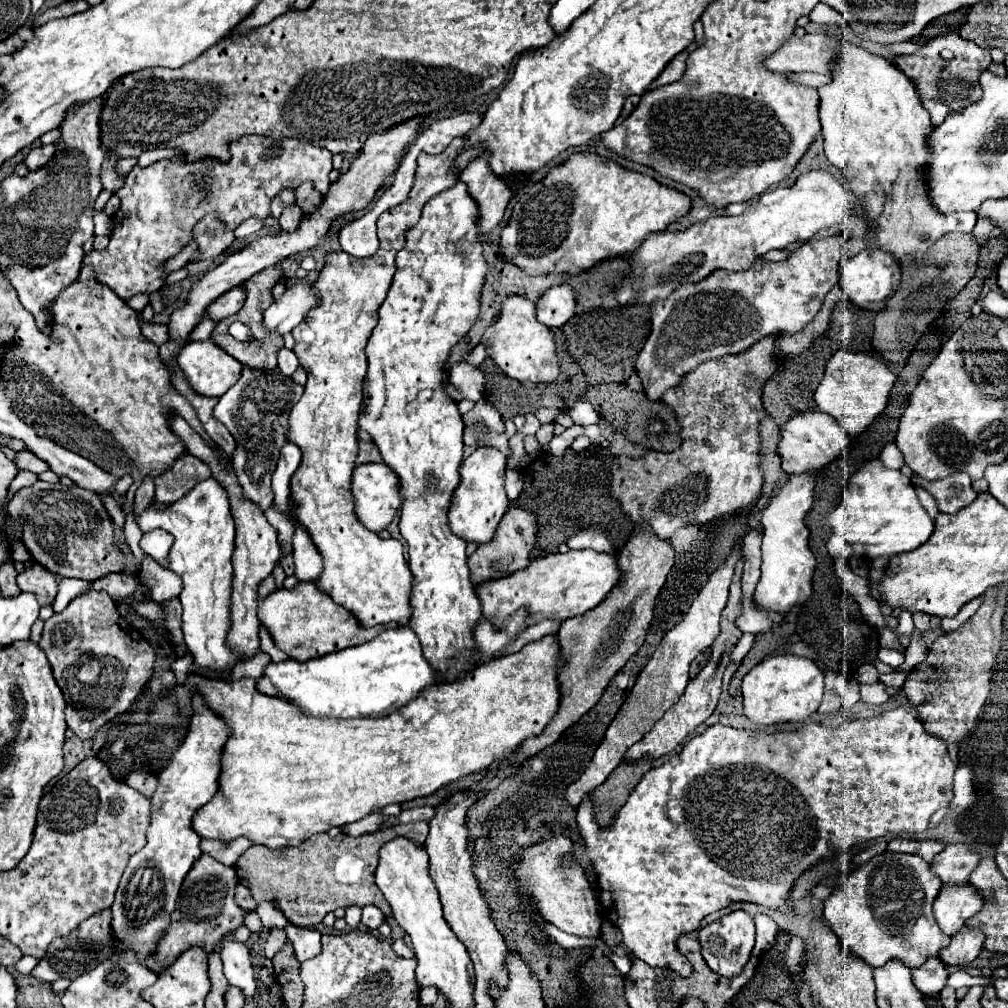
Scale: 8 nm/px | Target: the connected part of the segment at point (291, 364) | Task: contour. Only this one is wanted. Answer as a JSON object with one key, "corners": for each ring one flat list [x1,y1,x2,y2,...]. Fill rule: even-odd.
{"corners":[[285,346,277,350,277,362,279,362,281,374,285,374,285,376,291,376,297,370,297,366,299,366,299,360,297,360,295,352,285,348]]}

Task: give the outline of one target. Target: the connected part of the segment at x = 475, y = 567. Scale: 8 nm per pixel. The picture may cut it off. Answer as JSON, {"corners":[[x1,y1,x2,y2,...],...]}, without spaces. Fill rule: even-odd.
{"corners":[[511,508,503,520,499,522,493,538,485,544,479,544,477,550,469,556,467,564,471,570,471,582,473,586,481,586,487,580,499,580,505,578,529,564,529,552,535,544,535,516,527,510]]}

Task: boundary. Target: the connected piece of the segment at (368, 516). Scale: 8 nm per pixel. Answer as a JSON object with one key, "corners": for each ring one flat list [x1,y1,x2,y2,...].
{"corners":[[361,464,353,470,357,518,373,532,385,530,401,506,399,480,387,464]]}

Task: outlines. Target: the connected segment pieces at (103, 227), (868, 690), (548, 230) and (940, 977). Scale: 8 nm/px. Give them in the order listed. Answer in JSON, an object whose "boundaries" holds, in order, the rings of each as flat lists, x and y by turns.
{"boundaries":[[[95,212,94,217,94,235,110,237,113,231,113,221,104,212]],[[873,684,873,686,861,686,861,700,865,704,883,704,889,700,889,694,885,692,883,684]],[[577,152,577,154,571,154,563,164,551,168,547,172,547,176,539,182,539,184,533,184,531,190,521,196,517,200,517,204,513,206,513,212,511,212,511,218,507,222,507,226,503,228,501,232,501,254,507,258,507,260,513,260,513,264,517,264,519,268,525,268,525,272,581,272,585,268,591,268,593,264,597,264,599,260,605,260,605,258,613,258,613,256,623,256,623,254,629,254,633,250,637,250,637,246,641,246,641,242,649,236,649,234,655,234,655,232,661,232,665,230,671,222,683,218,689,210,691,210,691,198,687,194,681,194,679,190,675,188,669,188,665,184,659,184,655,178,651,176,645,176,645,174,639,174,639,172,631,172,623,166,619,166,617,162,613,160,607,160,599,154,593,154,593,152]],[[931,956,925,964,913,968,911,976,913,976,913,984,921,994,937,994,945,988,949,968,937,956]]]}

